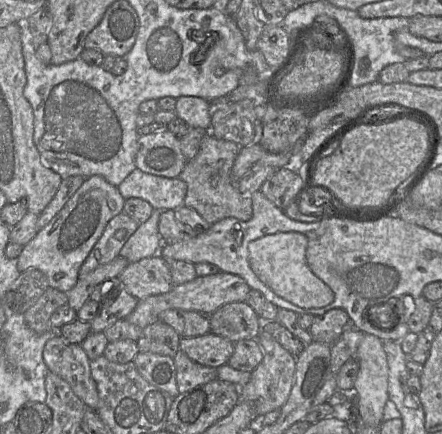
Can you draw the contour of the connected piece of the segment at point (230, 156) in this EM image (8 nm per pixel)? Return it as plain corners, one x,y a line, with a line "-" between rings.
207,131
198,154
187,161
185,168
178,176
187,184
184,206
196,210
210,224
227,217
241,221
248,221
252,218
252,194
241,194
238,190
238,182
232,174
232,167
240,150
239,144
218,139

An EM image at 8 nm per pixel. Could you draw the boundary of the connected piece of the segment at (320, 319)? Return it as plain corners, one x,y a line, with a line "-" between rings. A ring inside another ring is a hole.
334,308
322,315
314,316
308,332
314,342
332,345
341,337
349,324
350,318
347,312
340,308

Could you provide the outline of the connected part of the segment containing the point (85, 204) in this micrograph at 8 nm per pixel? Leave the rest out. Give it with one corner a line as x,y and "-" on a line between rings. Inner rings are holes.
102,176
85,178
59,213
22,247
17,258
18,271
38,269
47,277
49,287
67,293
77,283
80,267
103,234
107,223
123,212
124,202
118,187

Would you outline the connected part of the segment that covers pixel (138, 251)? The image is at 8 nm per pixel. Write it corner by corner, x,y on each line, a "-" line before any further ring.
154,210
151,217
139,225
137,230
123,245
119,256
127,259
129,263
158,254
164,244
159,233
158,223
162,211

